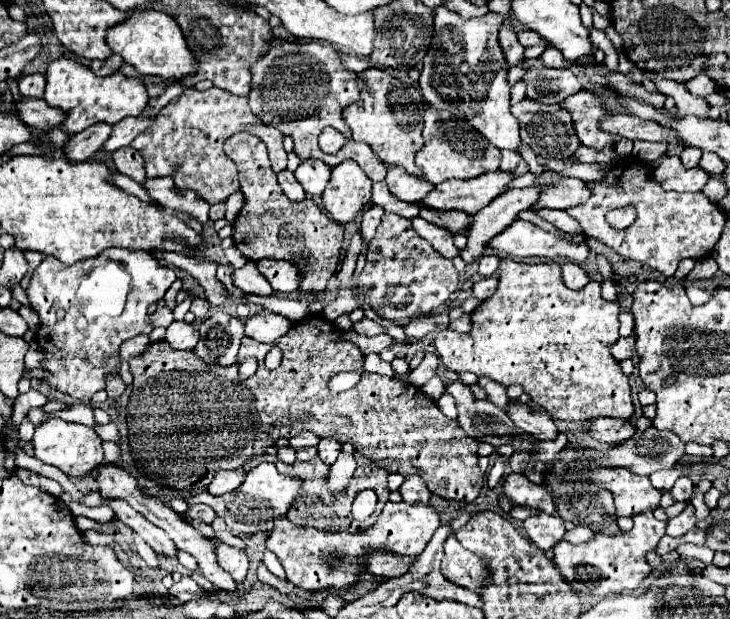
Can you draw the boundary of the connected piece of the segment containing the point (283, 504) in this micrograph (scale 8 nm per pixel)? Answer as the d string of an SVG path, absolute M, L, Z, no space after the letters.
M260 463L246 475L246 481L240 485L240 489L220 495L220 497L212 497L206 491L202 491L190 503L208 503L216 511L216 515L222 517L234 533L252 535L252 533L260 533L260 531L270 531L274 525L274 517L282 517L288 513L300 487L302 487L300 479L280 475L276 471L274 463Z

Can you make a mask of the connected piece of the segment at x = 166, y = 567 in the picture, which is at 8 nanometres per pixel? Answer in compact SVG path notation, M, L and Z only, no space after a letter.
M158 555L158 561L163 571L166 573L179 572L182 576L191 575L191 571L182 566L175 558L166 557L165 555Z

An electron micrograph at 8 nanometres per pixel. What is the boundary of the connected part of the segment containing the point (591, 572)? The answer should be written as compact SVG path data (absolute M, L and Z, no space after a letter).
M644 511L632 516L633 527L630 531L618 531L616 535L594 533L594 537L586 543L572 545L568 541L560 541L554 545L554 563L560 569L562 577L574 585L578 593L608 597L622 591L632 591L642 585L642 581L652 573L652 567L646 561L646 553L654 551L658 541L664 535L666 523L654 519L652 511Z

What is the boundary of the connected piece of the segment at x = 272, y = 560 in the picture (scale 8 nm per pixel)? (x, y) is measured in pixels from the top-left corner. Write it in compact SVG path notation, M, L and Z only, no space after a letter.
M266 549L266 553L264 553L264 559L262 559L264 563L266 563L266 567L276 575L276 577L280 577L280 579L286 579L286 573L284 573L284 567L282 567L282 563L278 561L278 557L272 553L272 551L268 551Z

